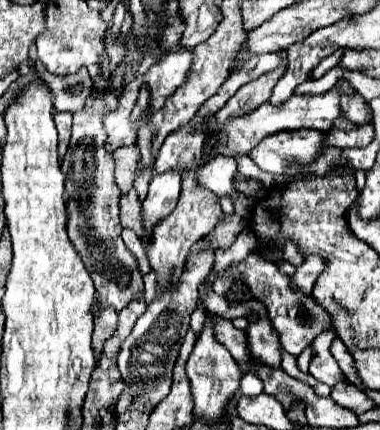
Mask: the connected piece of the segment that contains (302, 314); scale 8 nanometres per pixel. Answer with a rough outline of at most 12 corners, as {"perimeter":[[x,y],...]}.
{"perimeter":[[252,253],[224,275],[242,275],[268,307],[282,347],[300,355],[330,313],[278,265]]}

